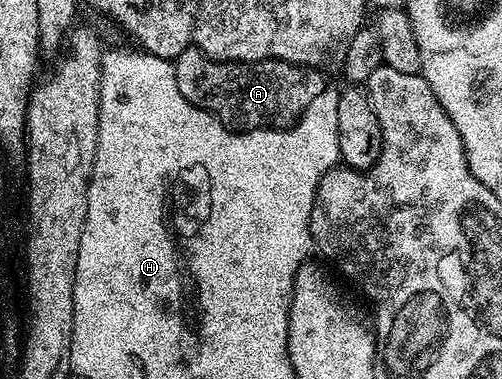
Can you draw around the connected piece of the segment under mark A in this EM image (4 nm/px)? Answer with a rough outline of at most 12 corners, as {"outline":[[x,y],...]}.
{"outline":[[185,49],[179,91],[226,127],[288,127],[327,91],[286,61]]}

